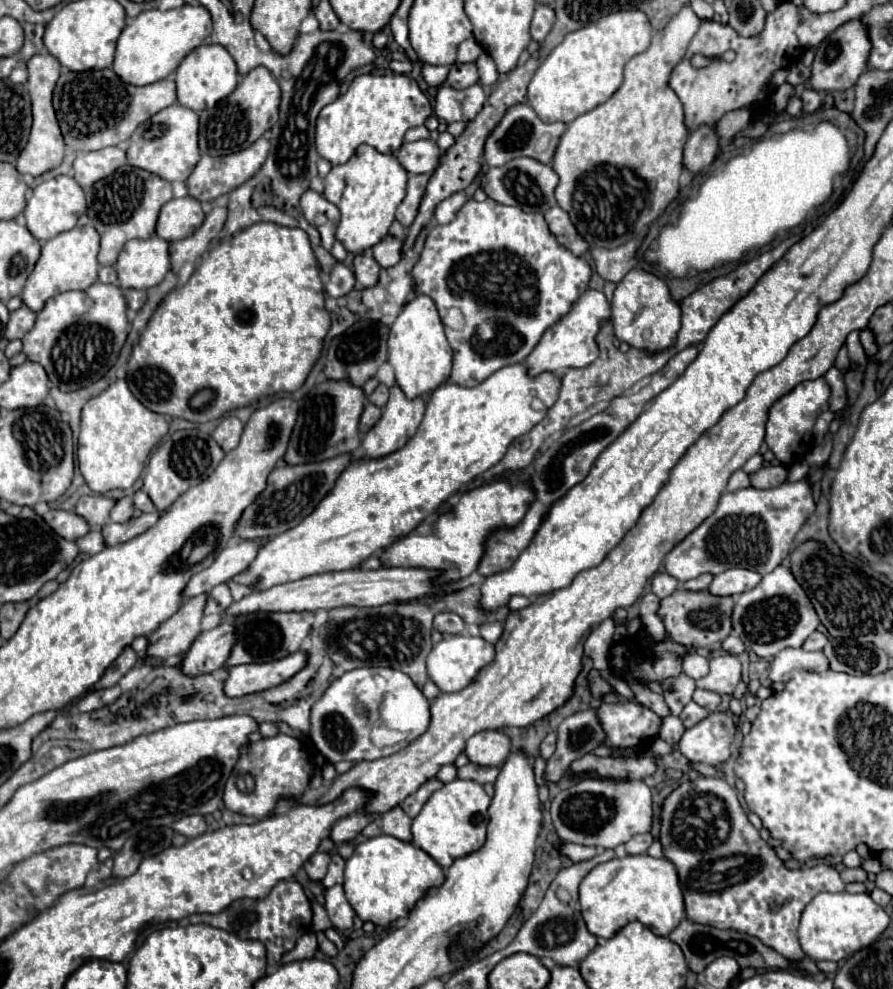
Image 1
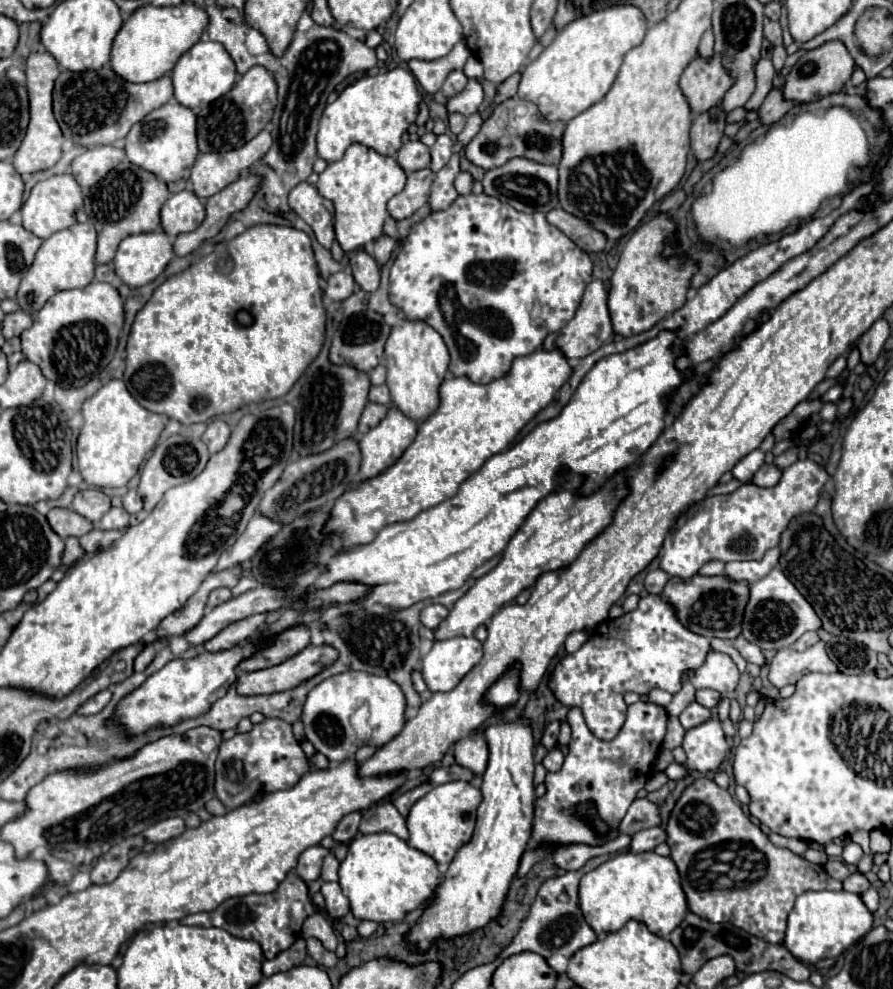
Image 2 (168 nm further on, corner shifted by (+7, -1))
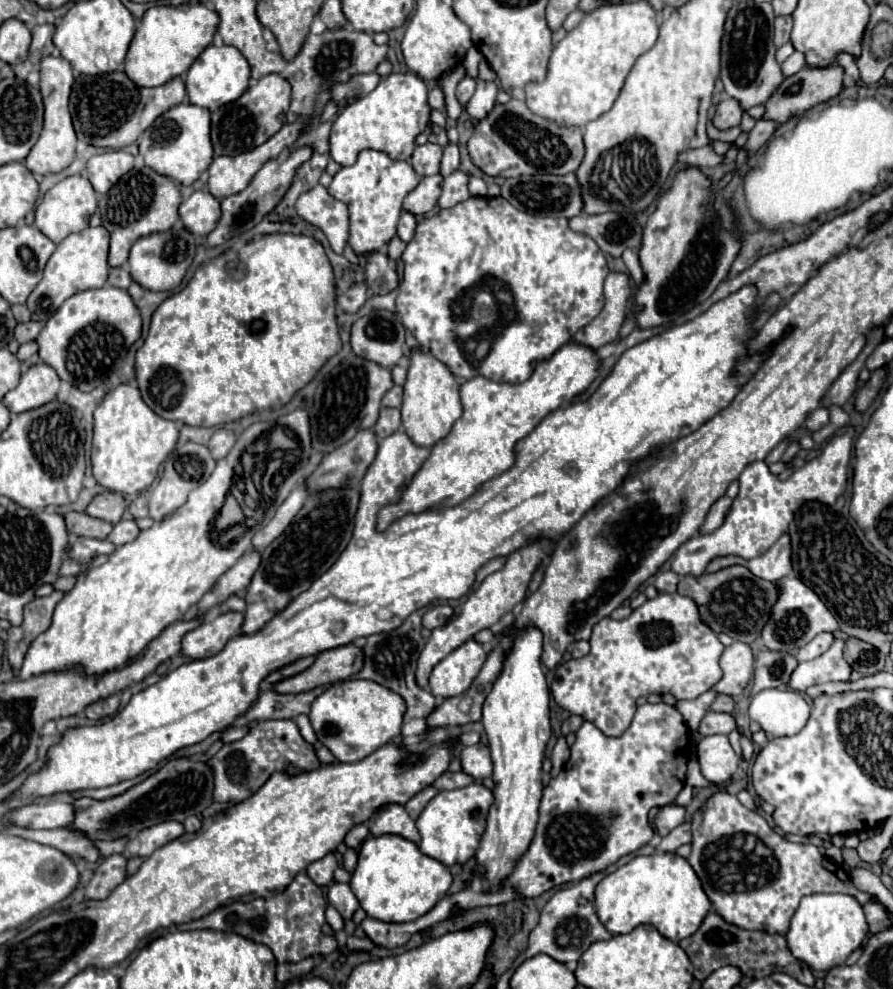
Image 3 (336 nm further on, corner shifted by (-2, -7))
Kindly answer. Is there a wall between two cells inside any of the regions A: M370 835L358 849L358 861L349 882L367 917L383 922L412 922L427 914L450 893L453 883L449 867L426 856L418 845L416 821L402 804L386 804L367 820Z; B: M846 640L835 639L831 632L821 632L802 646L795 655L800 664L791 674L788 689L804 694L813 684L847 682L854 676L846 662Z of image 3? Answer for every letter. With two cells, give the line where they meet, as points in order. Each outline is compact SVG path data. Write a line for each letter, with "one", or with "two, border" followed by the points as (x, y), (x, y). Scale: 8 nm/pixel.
A: two, border (370, 835), (397, 833), (418, 844)
B: two, border (835, 639), (820, 654), (800, 663)

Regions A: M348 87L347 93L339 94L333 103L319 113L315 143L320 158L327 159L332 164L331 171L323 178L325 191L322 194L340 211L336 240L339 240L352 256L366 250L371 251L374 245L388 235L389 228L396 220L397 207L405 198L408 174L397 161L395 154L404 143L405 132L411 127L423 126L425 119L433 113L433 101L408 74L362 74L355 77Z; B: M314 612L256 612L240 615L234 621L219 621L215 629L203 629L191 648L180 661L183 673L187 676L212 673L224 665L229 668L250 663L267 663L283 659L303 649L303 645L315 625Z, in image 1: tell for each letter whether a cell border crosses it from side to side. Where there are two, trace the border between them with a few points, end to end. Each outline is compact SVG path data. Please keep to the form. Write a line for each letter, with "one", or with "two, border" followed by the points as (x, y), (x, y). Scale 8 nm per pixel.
A: two, border (394, 155), (392, 153), (380, 152), (372, 146), (362, 143), (345, 162), (332, 166)
B: two, border (233, 621), (237, 637), (226, 658), (226, 664)

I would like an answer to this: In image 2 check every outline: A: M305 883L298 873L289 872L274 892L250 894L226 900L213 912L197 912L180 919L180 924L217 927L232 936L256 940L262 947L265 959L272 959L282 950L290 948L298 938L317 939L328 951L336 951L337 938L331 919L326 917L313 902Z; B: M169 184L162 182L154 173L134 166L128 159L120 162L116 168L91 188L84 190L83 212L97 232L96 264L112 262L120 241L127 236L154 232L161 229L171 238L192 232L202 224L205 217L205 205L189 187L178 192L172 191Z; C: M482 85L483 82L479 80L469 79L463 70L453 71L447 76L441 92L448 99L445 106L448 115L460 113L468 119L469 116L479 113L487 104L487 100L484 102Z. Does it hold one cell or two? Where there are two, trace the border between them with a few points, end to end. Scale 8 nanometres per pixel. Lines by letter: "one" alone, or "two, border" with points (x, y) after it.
A: two, border (317, 910), (310, 914), (302, 923), (300, 928), (301, 937)
B: two, border (172, 191), (159, 210), (161, 228)
C: two, border (469, 79), (460, 91), (448, 99)

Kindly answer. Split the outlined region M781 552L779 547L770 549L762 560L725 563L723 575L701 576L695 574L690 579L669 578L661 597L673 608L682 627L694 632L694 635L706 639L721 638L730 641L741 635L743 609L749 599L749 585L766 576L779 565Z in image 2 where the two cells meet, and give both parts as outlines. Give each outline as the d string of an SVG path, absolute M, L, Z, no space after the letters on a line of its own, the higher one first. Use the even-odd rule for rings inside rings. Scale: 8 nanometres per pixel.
M779 547L770 549L762 560L725 563L723 576L735 583L754 584L779 565L781 552Z
M695 574L690 579L669 578L661 597L673 608L682 627L706 639L721 638L730 641L741 635L743 609L749 599L749 584L735 583L721 576Z

